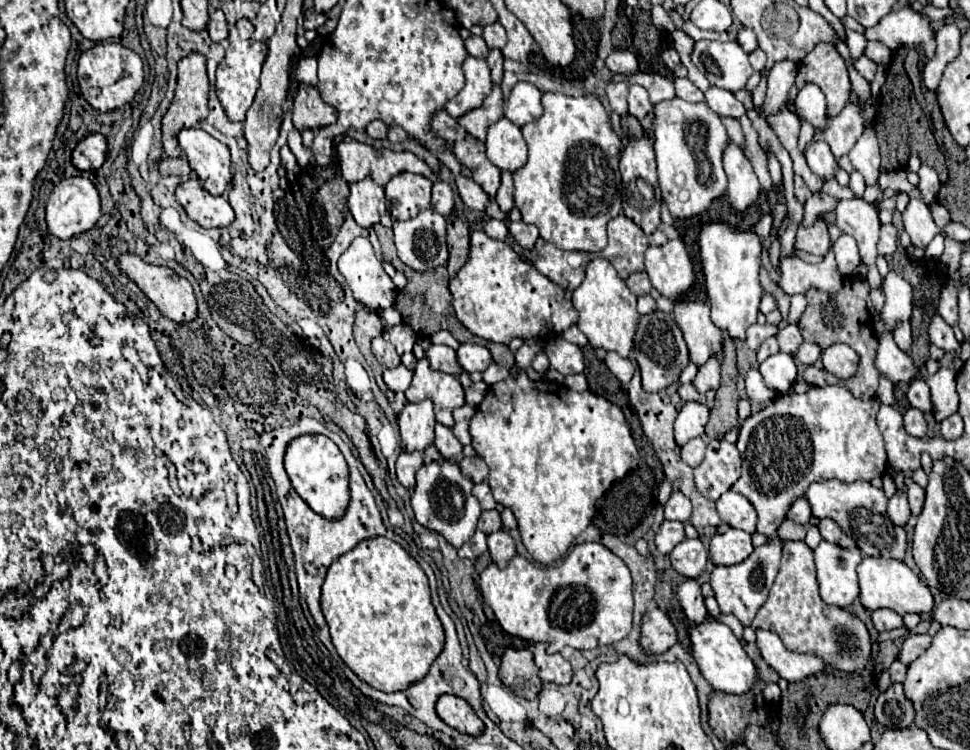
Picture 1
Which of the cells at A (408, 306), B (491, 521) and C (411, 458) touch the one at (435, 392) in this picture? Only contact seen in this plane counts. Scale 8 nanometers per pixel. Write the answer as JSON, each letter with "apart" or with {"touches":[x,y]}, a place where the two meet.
{"A":"apart","B":"apart","C":"apart"}

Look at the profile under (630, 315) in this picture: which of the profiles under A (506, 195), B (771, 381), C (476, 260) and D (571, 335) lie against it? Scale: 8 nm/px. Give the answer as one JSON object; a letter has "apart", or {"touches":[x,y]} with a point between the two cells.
{"A":"apart","B":"apart","C":{"touches":[575,310]},"D":{"touches":[582,333]}}

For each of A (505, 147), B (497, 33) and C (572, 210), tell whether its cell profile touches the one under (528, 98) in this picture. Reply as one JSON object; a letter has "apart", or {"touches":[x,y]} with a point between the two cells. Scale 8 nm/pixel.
{"A":{"touches":[512,122]},"B":"apart","C":{"touches":[541,113]}}

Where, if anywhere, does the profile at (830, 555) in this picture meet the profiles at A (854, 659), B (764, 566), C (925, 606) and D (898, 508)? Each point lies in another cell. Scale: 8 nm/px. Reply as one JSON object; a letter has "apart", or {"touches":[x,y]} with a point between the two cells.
{"A":{"touches":[819,587]},"B":"apart","C":{"touches":[857,576]},"D":"apart"}

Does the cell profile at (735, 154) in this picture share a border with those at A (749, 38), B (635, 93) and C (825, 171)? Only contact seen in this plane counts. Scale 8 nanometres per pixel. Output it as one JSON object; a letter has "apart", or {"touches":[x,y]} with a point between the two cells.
{"A":"apart","B":"apart","C":"apart"}

